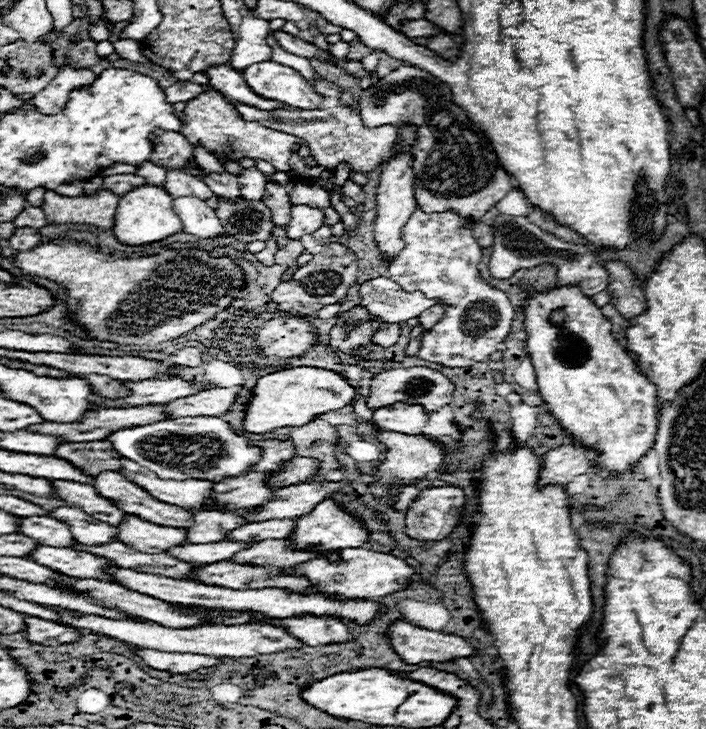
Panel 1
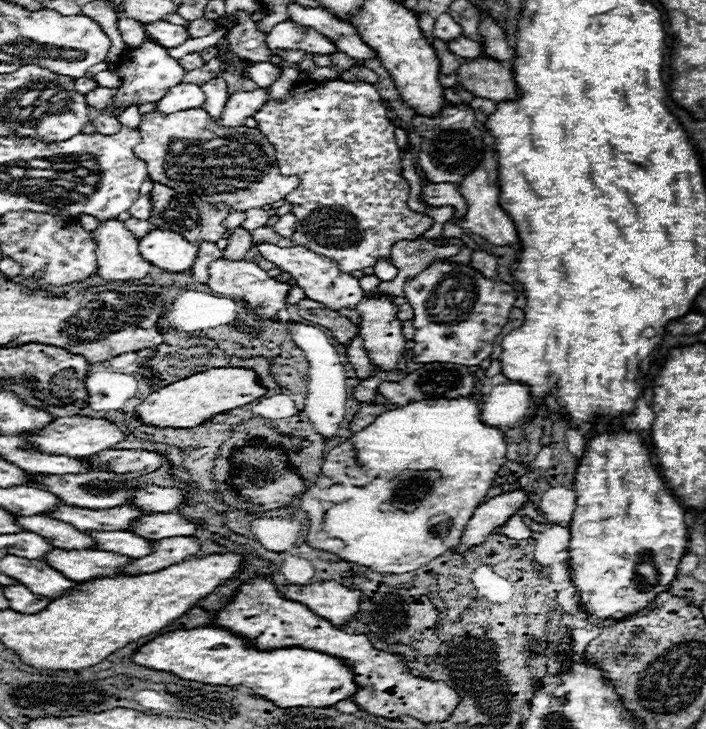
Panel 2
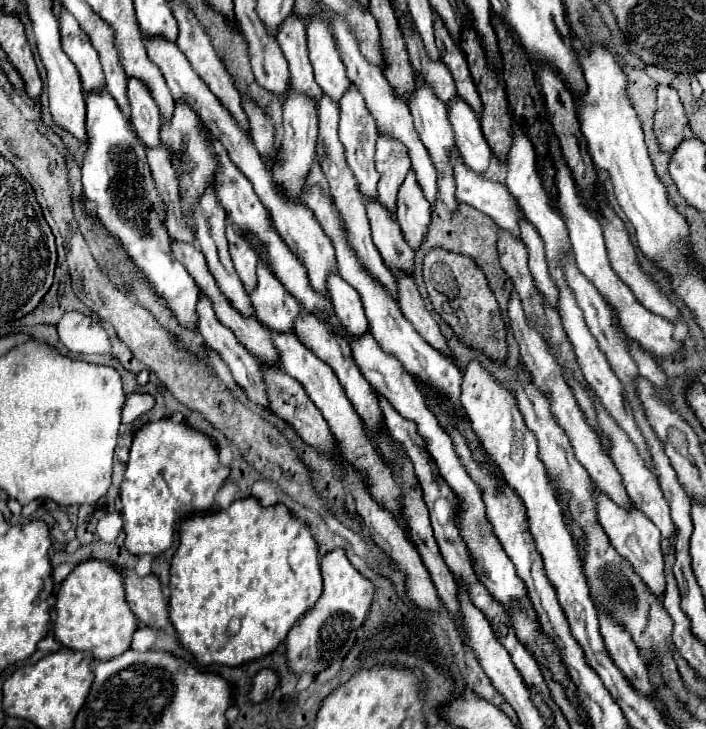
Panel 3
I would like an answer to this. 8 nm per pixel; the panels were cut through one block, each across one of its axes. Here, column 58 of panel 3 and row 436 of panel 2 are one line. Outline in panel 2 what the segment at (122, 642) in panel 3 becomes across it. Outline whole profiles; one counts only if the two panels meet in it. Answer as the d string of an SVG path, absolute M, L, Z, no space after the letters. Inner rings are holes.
M610 428L602 434L592 434L586 440L582 460L574 476L576 508L570 520L570 568L574 586L582 594L582 604L594 622L622 620L652 606L658 592L662 592L674 578L676 568L688 546L688 526L684 522L684 508L664 486L654 468L642 434L626 428ZM650 562L656 568L656 582L642 584L644 578L636 574L636 566Z

